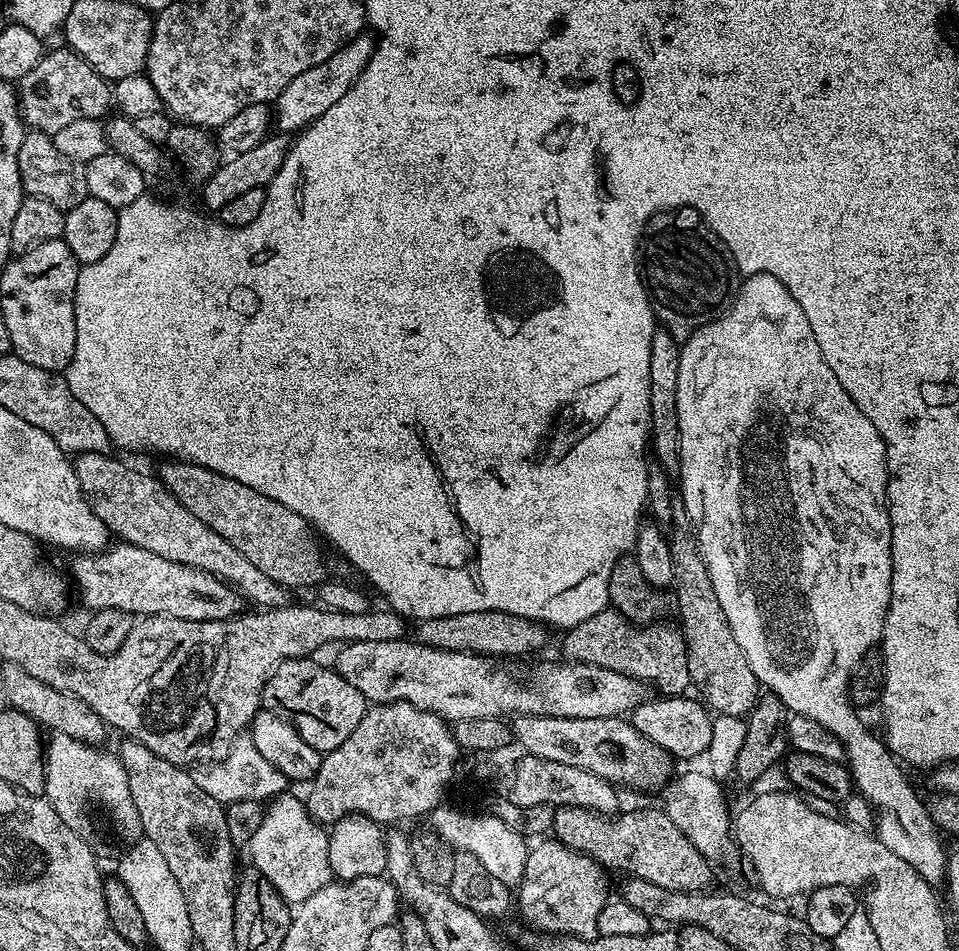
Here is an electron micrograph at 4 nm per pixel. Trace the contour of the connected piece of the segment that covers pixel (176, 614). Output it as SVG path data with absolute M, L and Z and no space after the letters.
M115 544L73 559L76 561L72 564L70 576L75 591L76 588L80 591L81 602L93 613L109 608L129 612L134 618L169 616L186 622L231 620L241 615L246 600L227 580L200 568L158 558L158 554L150 554L150 550L142 550L133 544Z

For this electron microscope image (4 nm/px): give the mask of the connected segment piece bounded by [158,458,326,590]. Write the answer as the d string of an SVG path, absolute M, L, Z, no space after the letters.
M171 458L165 459L163 463L158 471L158 479L166 486L166 490L170 490L170 494L174 494L174 498L178 498L178 502L182 502L182 506L194 514L194 518L206 522L214 534L222 534L222 538L226 538L226 542L230 542L238 554L250 558L250 562L254 562L254 566L258 566L266 578L278 582L286 590L325 583L324 560L316 545L317 537L310 531L308 521L294 514L294 510L286 510L282 502L274 502L274 498L266 498L266 494L258 494L258 490L250 490L250 486L242 486L242 482L234 482L234 478L226 478L226 474L218 474L206 466L186 464Z

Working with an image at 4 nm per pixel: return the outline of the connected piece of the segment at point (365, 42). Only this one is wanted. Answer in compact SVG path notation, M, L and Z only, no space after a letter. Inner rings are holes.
M367 34L356 36L349 40L344 47L339 48L326 62L306 70L306 74L298 74L286 90L282 90L274 101L274 124L281 133L296 134L313 125L350 90L353 82L362 74L362 70L370 62L370 58L376 49L376 40ZM293 132L293 133L292 133Z

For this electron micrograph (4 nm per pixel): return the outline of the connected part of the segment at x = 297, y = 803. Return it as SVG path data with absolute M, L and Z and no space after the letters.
M281 794L264 808L262 822L250 833L252 840L248 844L248 852L252 855L251 867L260 872L275 886L276 893L289 906L301 904L310 894L318 894L333 879L330 870L330 854L328 853L328 832L313 820L308 813L308 805L296 796Z

